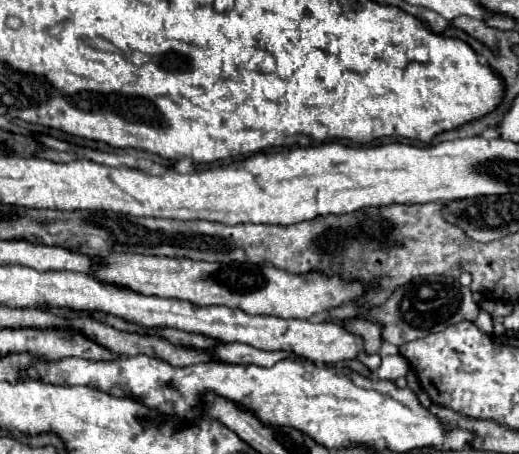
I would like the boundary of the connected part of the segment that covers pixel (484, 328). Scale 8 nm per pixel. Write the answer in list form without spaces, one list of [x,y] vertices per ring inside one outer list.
[[[480,310],[480,313],[475,321],[476,326],[480,331],[486,334],[493,333],[493,320],[492,316],[485,310]]]

